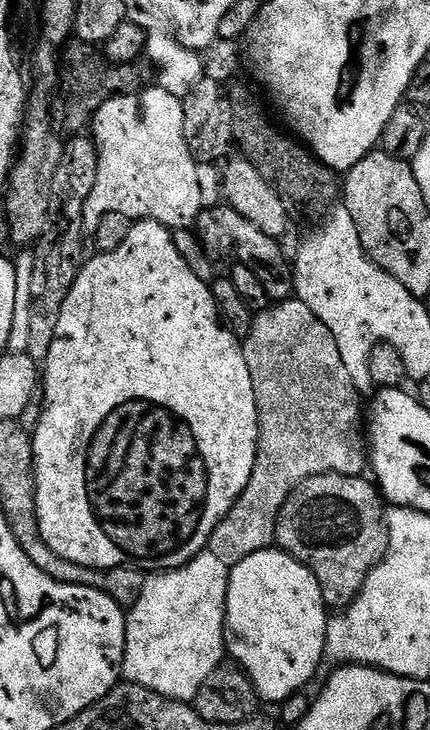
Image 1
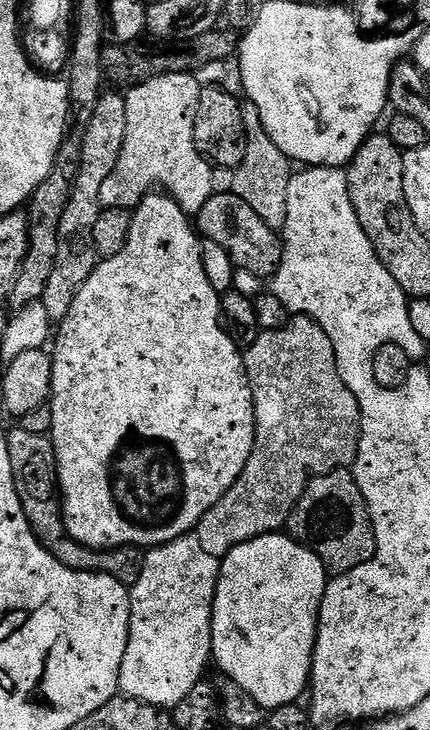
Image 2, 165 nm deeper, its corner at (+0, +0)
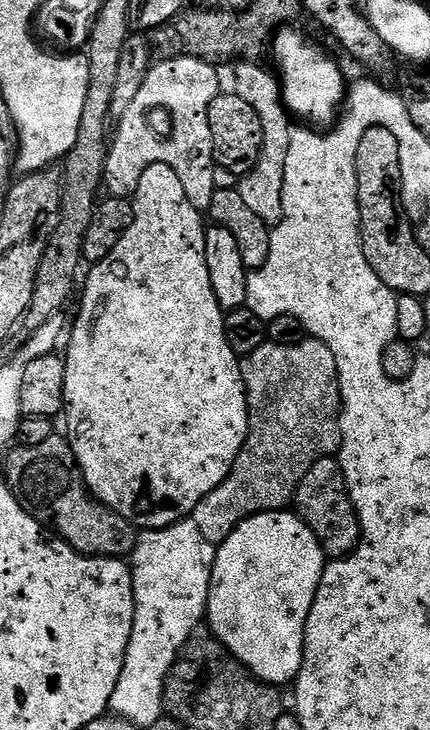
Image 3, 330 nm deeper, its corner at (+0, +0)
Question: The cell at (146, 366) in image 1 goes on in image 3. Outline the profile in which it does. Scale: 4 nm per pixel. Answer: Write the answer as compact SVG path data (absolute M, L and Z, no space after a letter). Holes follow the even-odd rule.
M165 164L146 166L146 170L142 170L142 178L132 200L132 225L120 239L118 246L114 246L114 250L110 250L110 254L102 258L102 262L91 265L92 273L89 274L88 281L84 284L84 293L80 296L80 313L77 314L76 321L70 324L70 331L66 336L68 352L63 353L66 386L62 413L63 419L68 419L66 439L72 446L76 465L84 475L84 485L89 492L101 504L114 510L140 530L169 527L191 517L198 502L202 502L202 498L211 494L230 475L232 463L238 458L247 438L247 394L240 378L240 360L234 350L230 350L230 342L226 342L226 313L218 306L218 298L214 298L214 286L210 286L210 270L206 270L204 220L205 217L192 205L190 198L186 198L182 178L175 170Z

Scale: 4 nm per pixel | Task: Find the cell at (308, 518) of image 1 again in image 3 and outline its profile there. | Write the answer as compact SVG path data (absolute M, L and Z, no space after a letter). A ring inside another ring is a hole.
M326 456L312 463L309 472L297 487L294 508L300 519L306 522L306 526L314 530L314 538L318 538L325 557L343 558L352 555L360 542L360 523L340 469L339 459Z

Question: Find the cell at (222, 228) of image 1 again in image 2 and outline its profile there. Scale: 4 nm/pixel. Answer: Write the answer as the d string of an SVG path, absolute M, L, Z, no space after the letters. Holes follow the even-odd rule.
M235 192L212 195L206 202L206 206L202 206L200 213L194 217L194 224L204 240L218 242L218 246L222 246L222 250L230 254L233 264L240 272L249 272L257 278L263 278L263 276L271 278L276 275L284 253L281 237L277 229L266 226L266 222L262 222L262 218L258 218L258 214L254 214L254 210L250 210L250 206L246 206L246 202L242 202L242 198L238 198Z

